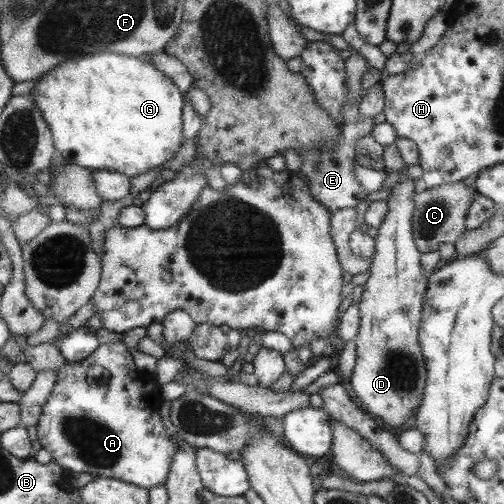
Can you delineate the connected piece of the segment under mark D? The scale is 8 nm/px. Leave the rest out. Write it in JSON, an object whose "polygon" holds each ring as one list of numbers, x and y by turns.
{"polygon":[[407,180,400,182,391,190,391,196,386,201,387,214,378,226,375,238,375,250,372,254,368,271,369,277,362,285,358,313,360,325,354,338,355,364,349,383,357,401,364,406,372,416,379,418,389,428,401,428,413,414,413,410,422,404,422,394,426,386,426,363,422,349,418,343,418,329,421,325,422,300,425,296,428,276,421,266,421,252,414,245,412,216,414,210,413,184]]}

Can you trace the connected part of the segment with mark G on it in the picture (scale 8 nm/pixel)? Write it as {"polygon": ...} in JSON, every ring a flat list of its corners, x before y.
{"polygon":[[103,52,61,62,36,80,30,96,51,126,54,145,71,165,122,172,132,178,169,160,182,140,181,91,162,71,141,57]]}

